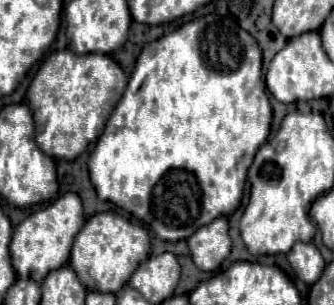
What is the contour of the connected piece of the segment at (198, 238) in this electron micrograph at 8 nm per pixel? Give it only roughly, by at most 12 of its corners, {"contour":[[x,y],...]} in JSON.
{"contour":[[218,217],[190,239],[198,269],[214,271],[228,257],[228,219]]}

